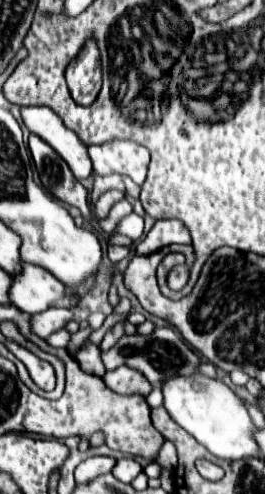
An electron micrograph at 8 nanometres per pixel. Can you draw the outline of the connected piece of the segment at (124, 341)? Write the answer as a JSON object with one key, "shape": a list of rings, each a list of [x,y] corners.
{"shape":[[[157,326],[151,334],[147,336],[123,336],[109,352],[101,354],[103,364],[107,370],[115,370],[119,366],[129,366],[137,372],[141,372],[153,386],[175,378],[175,376],[191,376],[197,372],[201,358],[193,352],[193,348],[189,344],[185,344],[185,340],[167,326]]]}

